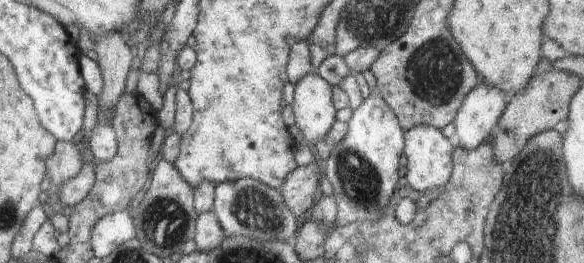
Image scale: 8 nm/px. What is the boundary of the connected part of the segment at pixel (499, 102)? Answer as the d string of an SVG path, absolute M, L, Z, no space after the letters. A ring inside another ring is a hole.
M480 84L473 88L462 102L462 106L456 113L456 118L453 120L456 128L454 134L454 142L466 150L472 150L480 146L482 142L490 139L494 127L498 124L500 116L506 108L509 95L496 86L488 86L488 84Z

